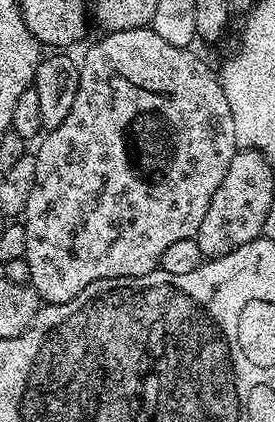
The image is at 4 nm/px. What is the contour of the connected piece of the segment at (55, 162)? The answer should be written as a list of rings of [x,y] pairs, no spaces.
[[[151,26],[110,31],[101,36],[85,53],[84,59],[79,60],[78,93],[74,97],[74,106],[70,108],[66,121],[62,121],[58,129],[47,132],[39,140],[40,148],[35,148],[34,151],[34,185],[30,189],[30,197],[26,197],[26,209],[22,216],[26,233],[24,260],[26,265],[30,265],[30,285],[40,294],[45,304],[70,301],[78,297],[78,293],[82,293],[86,285],[99,279],[137,279],[157,270],[162,252],[167,247],[177,241],[196,238],[198,225],[202,217],[206,217],[206,209],[210,209],[210,197],[214,197],[214,189],[222,185],[222,177],[226,177],[230,161],[238,150],[234,141],[234,117],[230,113],[230,105],[226,102],[226,93],[222,93],[217,72],[211,71],[195,55],[195,50],[170,45],[170,41],[162,41],[162,37],[158,37],[158,33],[154,33]]]

